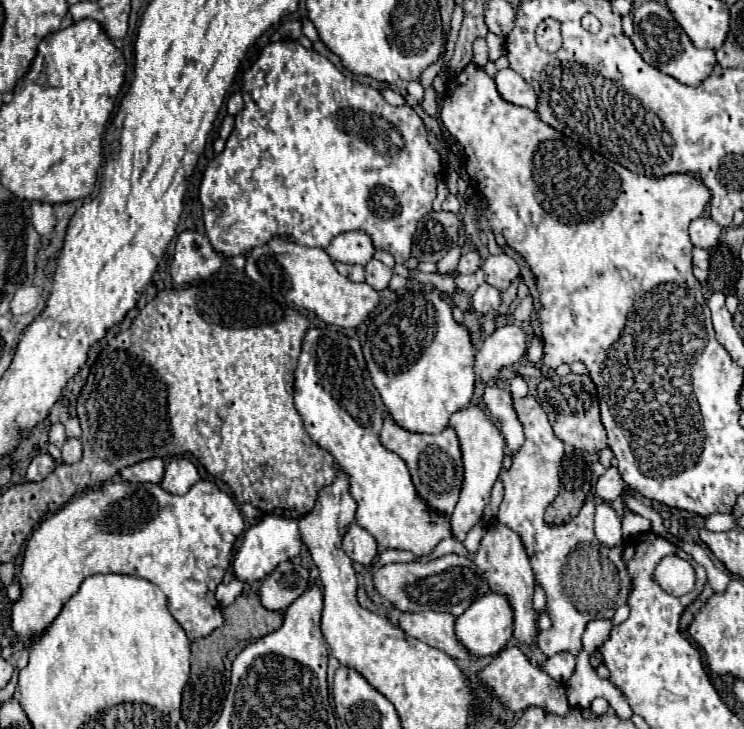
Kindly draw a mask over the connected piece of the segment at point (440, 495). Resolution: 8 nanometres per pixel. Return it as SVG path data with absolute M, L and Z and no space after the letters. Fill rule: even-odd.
M384 414L384 424L380 430L380 442L384 448L390 452L398 454L414 480L414 486L418 494L438 512L452 514L458 496L460 496L460 486L464 480L464 464L462 464L462 454L460 454L460 442L452 426L444 428L440 434L418 434L418 432L408 432L406 428L400 428L392 420L392 416Z

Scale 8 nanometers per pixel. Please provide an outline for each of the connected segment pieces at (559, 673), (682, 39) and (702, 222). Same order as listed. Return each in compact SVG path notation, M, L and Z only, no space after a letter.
M568 652L556 654L556 656L552 656L552 658L546 660L544 670L546 670L546 674L550 678L554 678L556 682L564 684L572 676L572 672L576 670L576 658L572 654L568 654Z
M644 2L634 10L634 34L632 34L632 44L638 50L638 54L654 68L660 72L676 78L682 84L696 86L700 84L716 64L714 50L698 50L690 42L690 38L684 34L684 30L678 26L674 20L672 12L658 4L658 2Z
M696 218L692 224L690 224L690 238L692 238L692 244L698 246L698 248L712 248L718 244L718 238L720 238L720 224L714 222L712 218Z

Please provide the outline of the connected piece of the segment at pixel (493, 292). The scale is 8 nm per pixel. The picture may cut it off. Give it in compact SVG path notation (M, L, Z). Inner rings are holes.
M488 282L480 284L478 290L472 294L472 308L482 316L496 314L500 304L502 304L502 292L498 288L490 286Z

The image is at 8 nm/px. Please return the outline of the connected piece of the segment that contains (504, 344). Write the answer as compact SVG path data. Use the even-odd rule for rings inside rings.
M506 324L496 328L474 356L476 382L486 384L506 366L512 366L526 352L526 334L520 326Z

